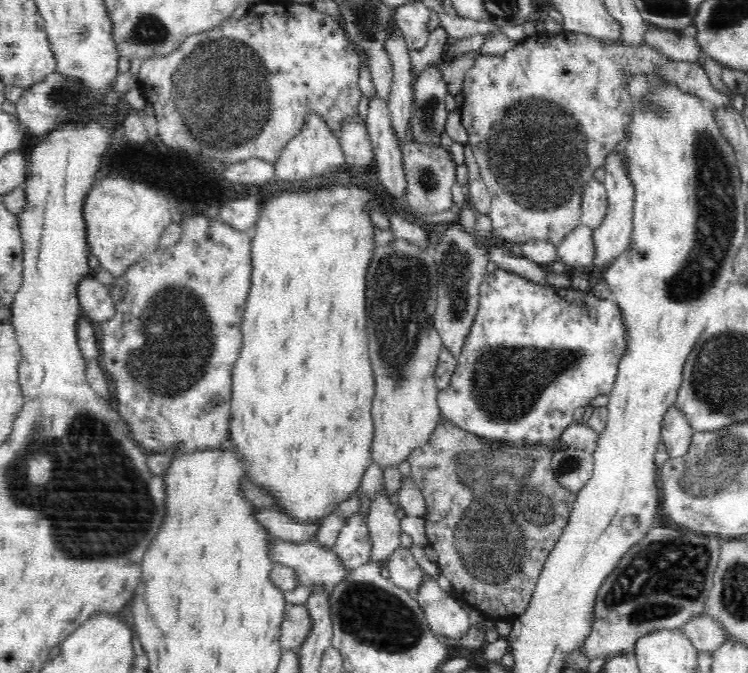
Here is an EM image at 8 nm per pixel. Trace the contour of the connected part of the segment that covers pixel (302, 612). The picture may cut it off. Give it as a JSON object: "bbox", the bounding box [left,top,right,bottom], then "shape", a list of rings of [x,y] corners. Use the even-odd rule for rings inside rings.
{"bbox":[279,602,312,651],"shape":[[[286,602],[279,638],[282,651],[298,650],[308,638],[310,630],[312,617],[307,605]]]}

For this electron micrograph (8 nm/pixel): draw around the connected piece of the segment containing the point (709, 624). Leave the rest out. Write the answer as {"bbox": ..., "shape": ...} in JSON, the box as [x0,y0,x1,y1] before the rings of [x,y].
{"bbox":[683,614,730,655],"shape":[[[704,614],[692,618],[688,625],[684,626],[683,633],[696,651],[712,655],[730,640],[720,622]]]}

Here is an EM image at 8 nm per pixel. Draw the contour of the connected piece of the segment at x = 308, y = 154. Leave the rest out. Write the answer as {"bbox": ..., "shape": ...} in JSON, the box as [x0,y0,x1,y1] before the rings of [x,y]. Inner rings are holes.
{"bbox":[273,114,345,190],"shape":[[[310,114],[306,118],[304,128],[300,130],[298,136],[288,141],[278,161],[273,164],[275,167],[274,188],[276,190],[288,187],[303,188],[308,185],[321,184],[322,180],[330,180],[334,174],[338,174],[345,162],[338,138],[331,136],[331,132],[327,130],[319,116]]]}

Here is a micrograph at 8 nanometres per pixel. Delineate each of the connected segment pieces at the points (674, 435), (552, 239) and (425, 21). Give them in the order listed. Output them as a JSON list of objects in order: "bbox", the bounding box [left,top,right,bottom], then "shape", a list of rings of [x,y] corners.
[{"bbox":[661,406,693,459],"shape":[[[672,406],[662,420],[661,440],[664,441],[669,459],[684,458],[691,446],[693,428],[686,417]]]},{"bbox":[460,31,732,246],"shape":[[[566,31],[560,34],[538,32],[536,35],[528,36],[526,39],[515,44],[505,52],[505,55],[485,55],[480,53],[476,55],[473,66],[465,73],[463,83],[464,106],[462,106],[460,112],[462,124],[464,124],[469,134],[470,150],[472,150],[472,154],[474,154],[479,165],[481,180],[486,185],[486,189],[488,189],[492,199],[492,206],[490,206],[488,217],[492,222],[494,239],[504,238],[509,243],[519,244],[520,246],[529,241],[542,240],[558,246],[576,226],[582,224],[581,203],[586,185],[594,178],[593,173],[603,166],[605,156],[625,143],[628,136],[627,133],[630,130],[630,124],[632,124],[632,114],[634,114],[635,105],[631,101],[629,94],[625,91],[625,80],[634,73],[646,72],[655,74],[659,80],[677,86],[680,92],[702,100],[704,104],[714,106],[714,108],[732,104],[731,97],[716,90],[710,83],[710,78],[706,71],[704,71],[702,63],[698,61],[675,61],[660,53],[656,47],[646,42],[638,46],[625,44],[623,41],[621,43],[609,44],[606,41],[600,41],[600,39],[582,32],[572,33]]]},{"bbox":[394,2,430,50],"shape":[[[410,2],[394,8],[394,25],[409,49],[420,50],[430,36],[430,10],[421,2]]]}]

